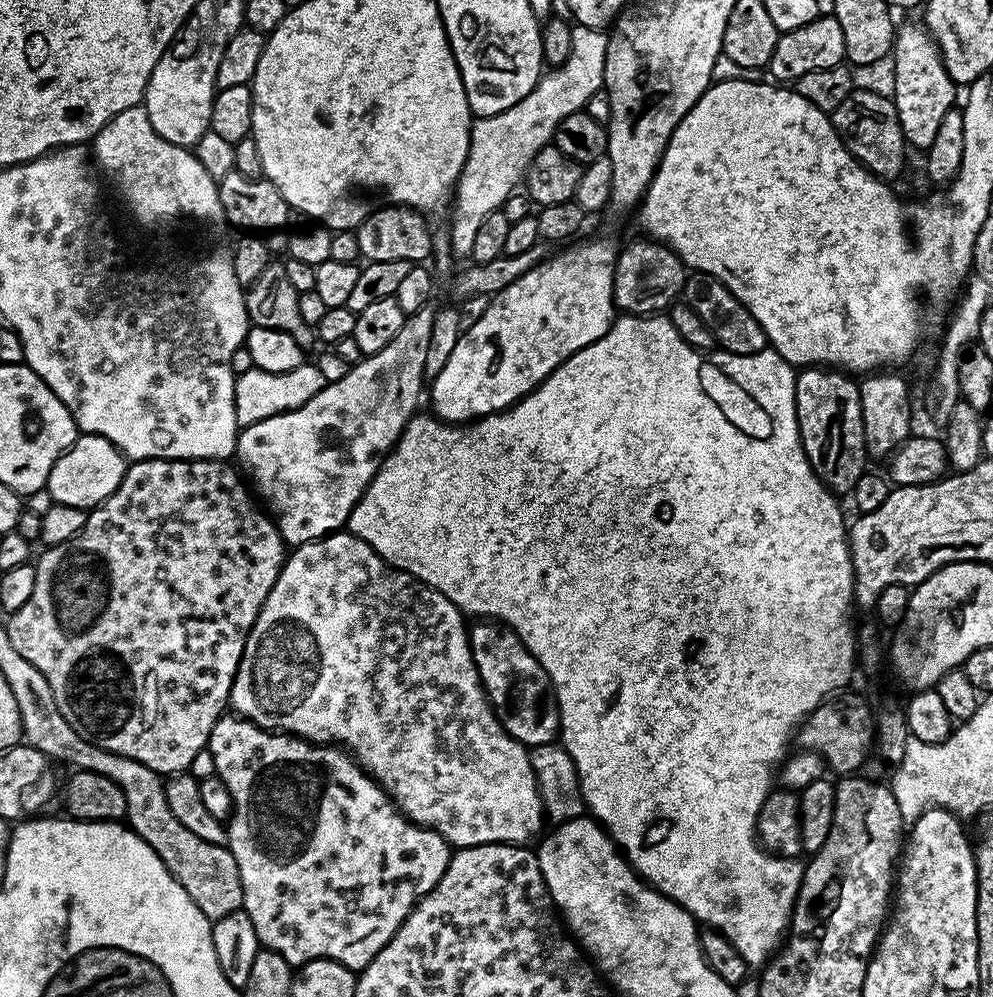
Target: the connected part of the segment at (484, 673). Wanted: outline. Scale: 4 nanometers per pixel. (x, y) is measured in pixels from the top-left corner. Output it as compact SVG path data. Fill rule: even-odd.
M476 622L471 625L470 639L476 669L480 672L484 691L488 693L488 698L492 701L492 709L496 712L496 717L500 719L501 726L518 743L529 749L553 743L560 735L560 712L556 709L554 689L552 683L548 681L546 670L542 670L540 663L528 653L526 646L518 638L518 634L511 630L501 630L488 622Z

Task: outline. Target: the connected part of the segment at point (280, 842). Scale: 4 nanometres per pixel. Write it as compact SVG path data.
M225 714L214 726L207 749L214 756L215 775L220 776L222 782L226 782L226 790L230 790L232 818L226 824L228 829L226 847L238 866L244 899L242 911L248 915L250 922L254 922L254 934L258 934L261 945L267 951L282 954L282 958L286 958L286 962L293 966L311 960L333 960L353 970L367 966L378 954L378 950L382 950L382 946L386 946L386 942L394 938L402 922L411 914L414 905L436 885L438 878L442 878L454 851L452 845L446 838L442 838L442 834L409 820L397 809L391 796L343 747L313 744L311 740L303 740L301 736L290 736L279 730L259 728L252 721L245 720L243 716Z

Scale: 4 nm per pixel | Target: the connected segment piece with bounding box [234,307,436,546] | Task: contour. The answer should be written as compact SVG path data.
M431 307L405 316L398 335L385 348L378 350L378 354L357 359L357 364L349 367L346 378L338 378L338 382L333 384L325 383L324 388L310 398L310 402L293 412L283 412L262 422L254 422L254 426L249 428L239 429L235 459L244 463L245 473L252 472L252 480L257 488L255 491L260 491L265 502L273 504L281 512L278 527L285 545L295 546L321 540L329 532L347 525L349 513L376 473L377 461L392 451L396 440L404 433L404 427L417 411L420 380L425 377L426 350L435 321L436 312Z

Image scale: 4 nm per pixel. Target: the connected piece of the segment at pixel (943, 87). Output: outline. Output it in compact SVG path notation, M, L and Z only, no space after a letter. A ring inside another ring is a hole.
M901 27L897 31L894 41L895 56L896 77L892 80L890 96L896 102L902 134L911 147L913 144L920 150L927 150L938 135L938 125L941 124L942 118L946 118L949 109L956 102L958 86L950 78L939 49L923 27Z

